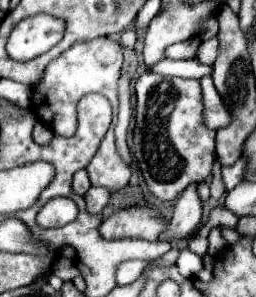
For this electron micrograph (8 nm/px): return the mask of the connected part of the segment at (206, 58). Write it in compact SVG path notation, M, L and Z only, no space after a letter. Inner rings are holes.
M216 38L202 42L200 48L198 48L198 56L196 56L196 60L198 60L200 64L208 64L208 66L212 66L214 60L216 60L216 50L218 50L216 46L218 46Z

